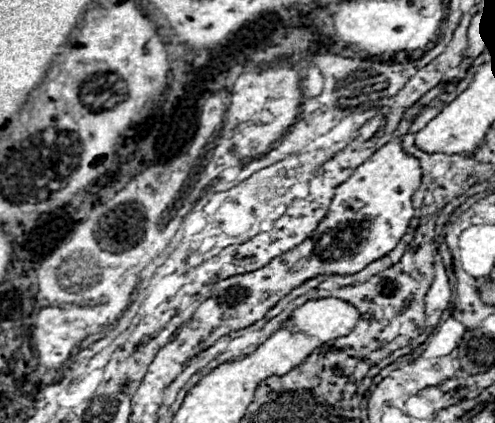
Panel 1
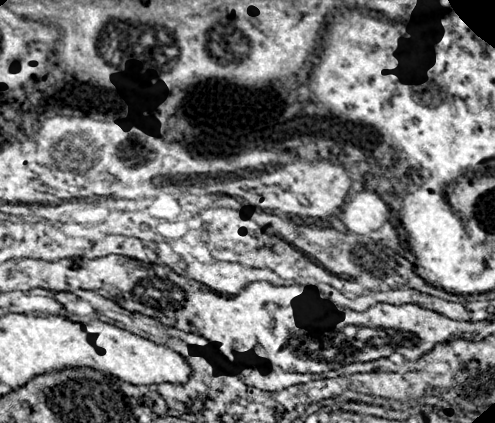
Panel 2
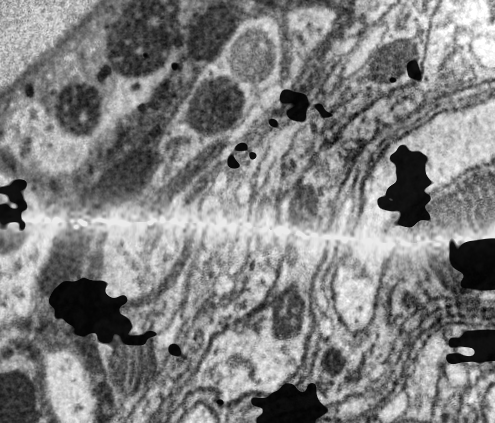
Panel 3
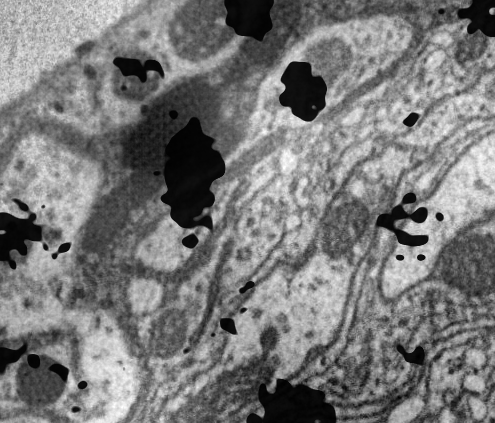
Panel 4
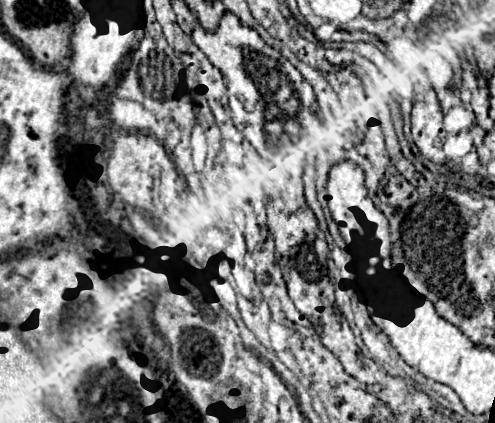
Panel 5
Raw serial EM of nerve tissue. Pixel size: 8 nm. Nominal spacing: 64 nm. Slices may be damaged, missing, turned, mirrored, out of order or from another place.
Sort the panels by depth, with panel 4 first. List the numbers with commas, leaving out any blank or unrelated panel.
4, 2, 5, 1, 3

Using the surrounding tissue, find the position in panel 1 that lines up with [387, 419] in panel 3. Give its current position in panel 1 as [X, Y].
[453, 332]

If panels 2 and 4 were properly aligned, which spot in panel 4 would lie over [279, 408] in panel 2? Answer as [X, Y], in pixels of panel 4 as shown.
[334, 386]

